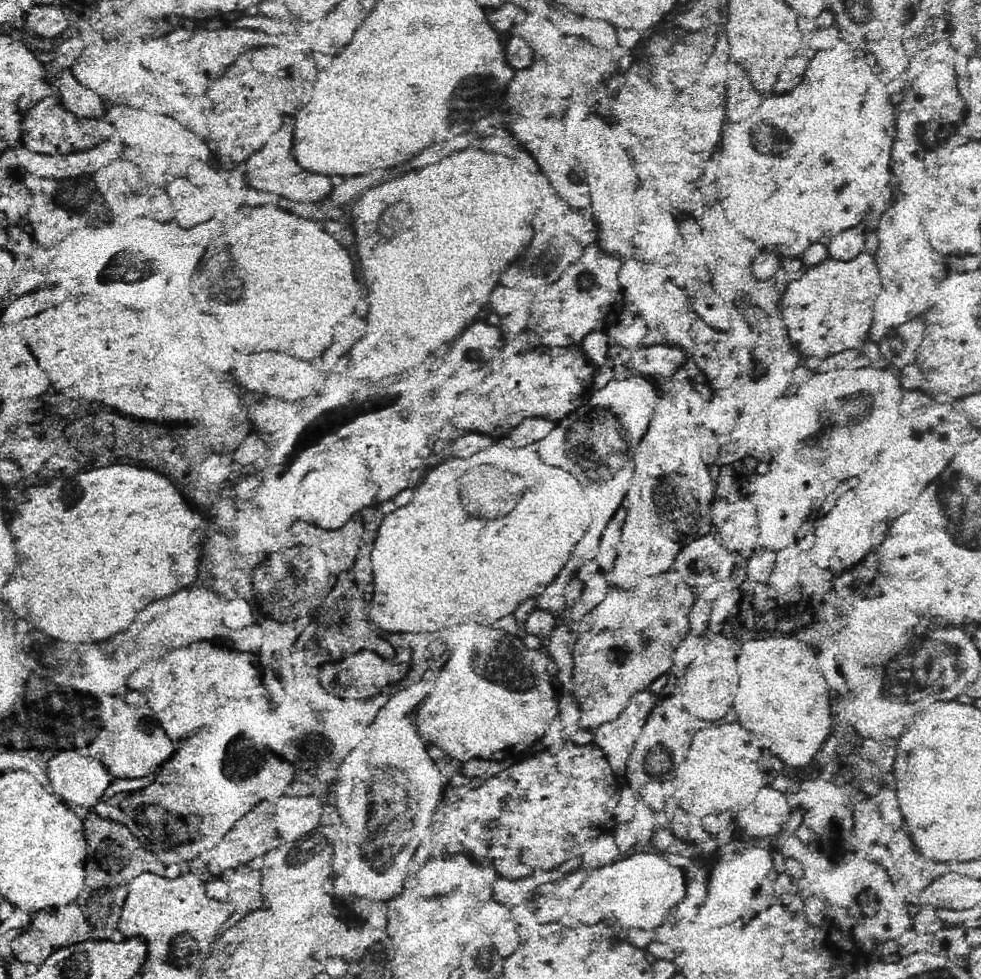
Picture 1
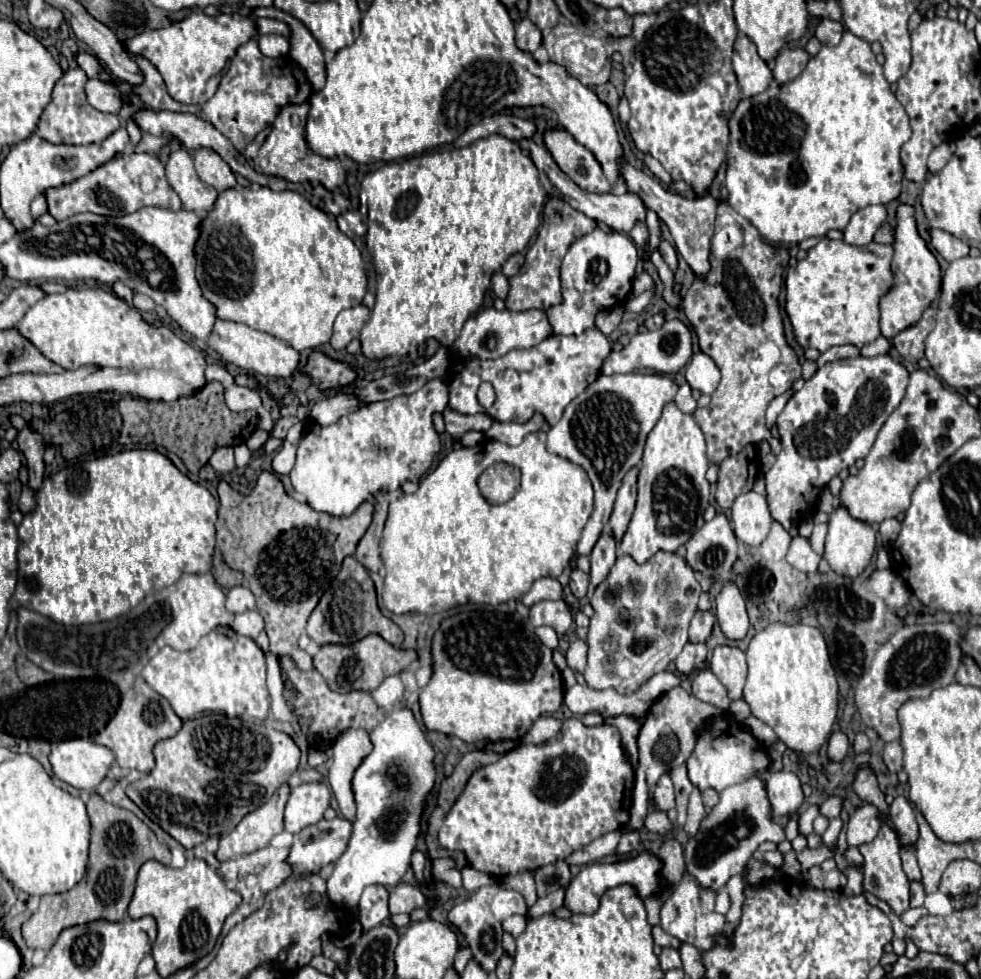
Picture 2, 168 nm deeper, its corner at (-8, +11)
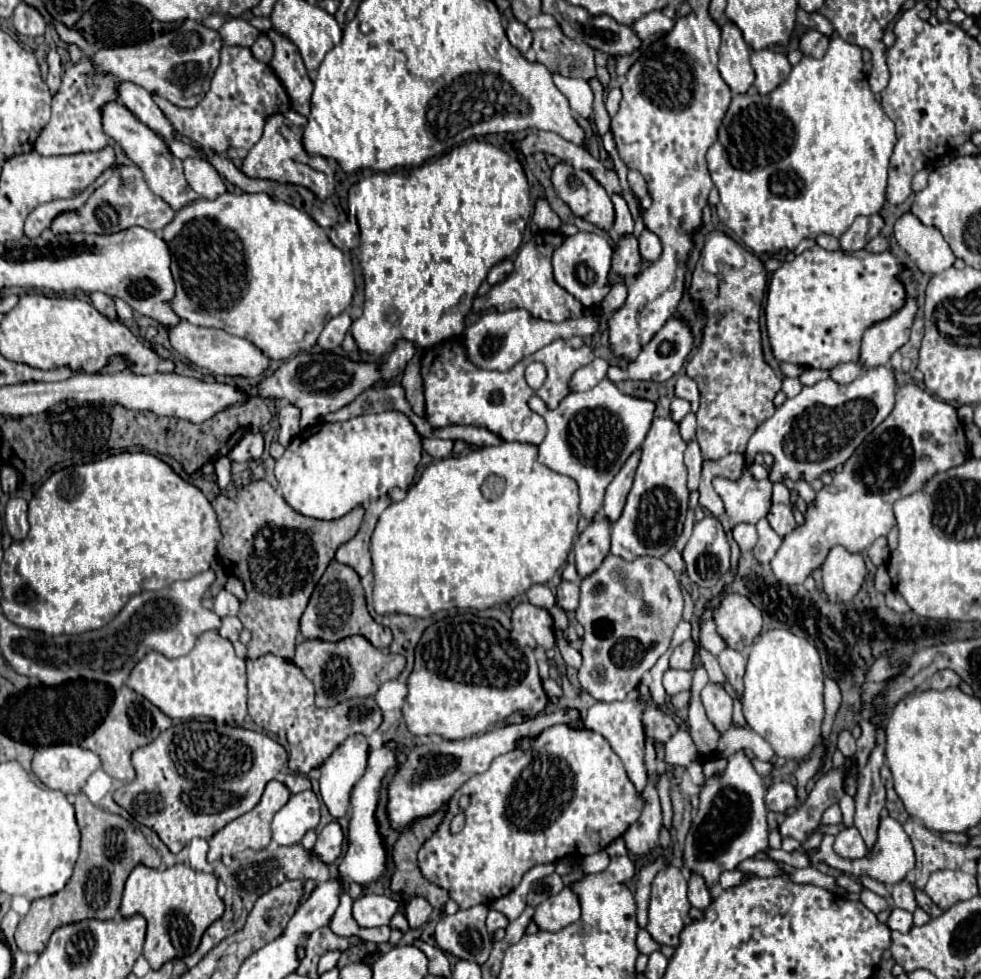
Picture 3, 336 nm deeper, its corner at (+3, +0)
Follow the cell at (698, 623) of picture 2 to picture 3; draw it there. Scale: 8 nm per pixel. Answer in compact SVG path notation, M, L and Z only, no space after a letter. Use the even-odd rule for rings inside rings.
M689 639L685 641L683 645L679 645L671 659L669 659L669 667L671 669L693 669L693 659L695 659L695 651L697 651L697 645Z

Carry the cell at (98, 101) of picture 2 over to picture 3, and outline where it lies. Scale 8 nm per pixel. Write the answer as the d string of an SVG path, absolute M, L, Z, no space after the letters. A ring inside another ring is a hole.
M111 101L103 107L103 129L105 133L121 145L121 151L135 163L141 167L143 171L143 177L147 181L147 185L151 187L151 191L161 197L163 201L167 201L173 211L179 211L183 205L199 199L199 195L189 187L189 183L185 181L183 177L183 167L181 167L181 159L177 159L167 143L155 133L151 131L147 125L143 125L125 105L117 103L117 101Z

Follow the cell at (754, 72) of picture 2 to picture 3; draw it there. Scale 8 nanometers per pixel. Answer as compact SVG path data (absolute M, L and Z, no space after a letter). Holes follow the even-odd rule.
M733 23L721 27L721 49L719 49L719 71L725 83L735 93L745 93L753 81L755 73L749 63L749 47L743 41L741 31Z

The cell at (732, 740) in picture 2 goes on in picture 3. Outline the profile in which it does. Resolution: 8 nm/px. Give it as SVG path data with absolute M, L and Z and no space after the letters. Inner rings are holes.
M713 757L713 759L705 761L705 767L703 767L705 777L711 777L715 773L721 773L723 769L725 769L725 759L723 757Z

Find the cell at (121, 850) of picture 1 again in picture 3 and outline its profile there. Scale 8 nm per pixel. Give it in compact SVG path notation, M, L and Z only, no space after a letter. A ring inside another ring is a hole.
M77 793L75 815L81 829L81 855L75 863L75 871L69 883L59 893L35 899L31 903L29 913L21 919L15 933L15 941L21 951L41 953L51 933L61 925L83 919L113 919L121 905L123 885L133 867L139 863L147 867L161 865L161 855L147 843L145 835L139 829L135 829L121 815L103 811L93 805L85 793Z

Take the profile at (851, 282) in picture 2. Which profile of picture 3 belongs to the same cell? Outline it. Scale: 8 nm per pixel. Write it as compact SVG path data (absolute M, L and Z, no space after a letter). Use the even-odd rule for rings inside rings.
M819 245L803 251L793 261L785 261L769 281L765 317L767 335L771 343L773 357L777 361L787 361L793 365L833 369L839 363L849 363L859 359L861 337L871 325L891 317L905 305L905 285L899 279L901 267L897 259L889 253L869 253L869 251L825 251Z

